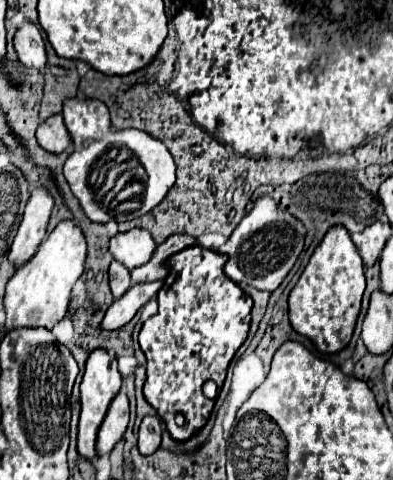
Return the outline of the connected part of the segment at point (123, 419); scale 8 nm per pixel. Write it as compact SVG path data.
M121 389L119 395L111 401L109 411L105 415L105 421L99 427L97 457L113 451L113 447L123 439L127 425L129 425L129 401L127 401L125 391Z

